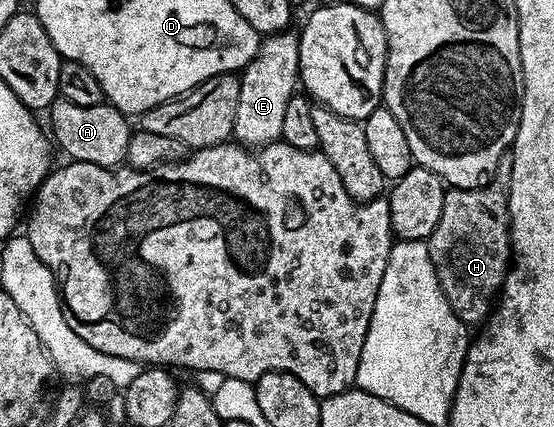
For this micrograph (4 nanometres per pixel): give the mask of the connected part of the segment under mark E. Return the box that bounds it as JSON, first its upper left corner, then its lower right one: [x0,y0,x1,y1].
[232,30,300,146]

